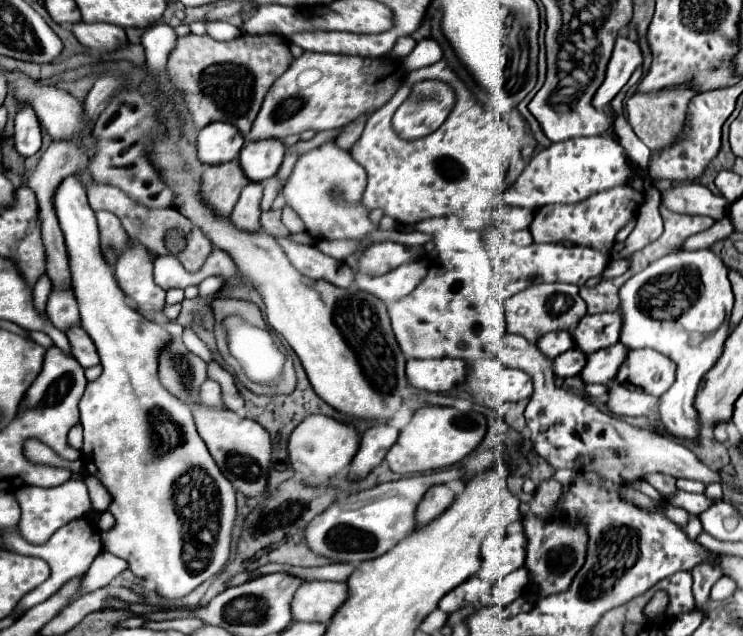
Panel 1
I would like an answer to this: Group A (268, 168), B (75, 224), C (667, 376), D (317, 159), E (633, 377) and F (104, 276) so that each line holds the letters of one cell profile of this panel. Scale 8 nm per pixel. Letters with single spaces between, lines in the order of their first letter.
A
B F
C E
D

